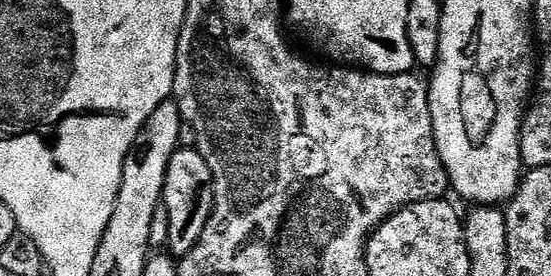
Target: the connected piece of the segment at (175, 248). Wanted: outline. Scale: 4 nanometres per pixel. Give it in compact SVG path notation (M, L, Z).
M182 146L171 157L167 165L167 177L161 194L163 204L163 223L169 226L168 254L184 257L195 249L203 229L213 212L213 178L207 161L192 146Z

